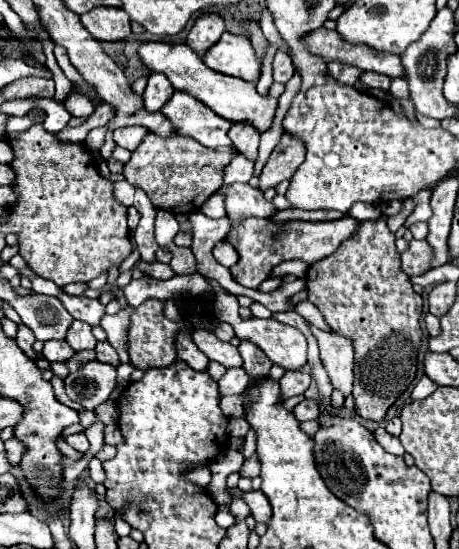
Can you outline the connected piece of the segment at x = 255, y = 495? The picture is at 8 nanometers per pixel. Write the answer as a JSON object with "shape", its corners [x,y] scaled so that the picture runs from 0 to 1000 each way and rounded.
{"shape":[[[497,889],[497,896],[505,900],[505,907],[510,903],[523,903],[523,907],[532,907],[532,914],[545,922],[545,933],[549,933],[549,940],[553,940],[553,947],[558,951],[584,951],[588,947],[588,940],[593,940],[593,925],[588,925],[588,914],[584,914],[584,907],[571,900],[571,896],[527,896],[527,893],[519,893],[519,889]]]}

